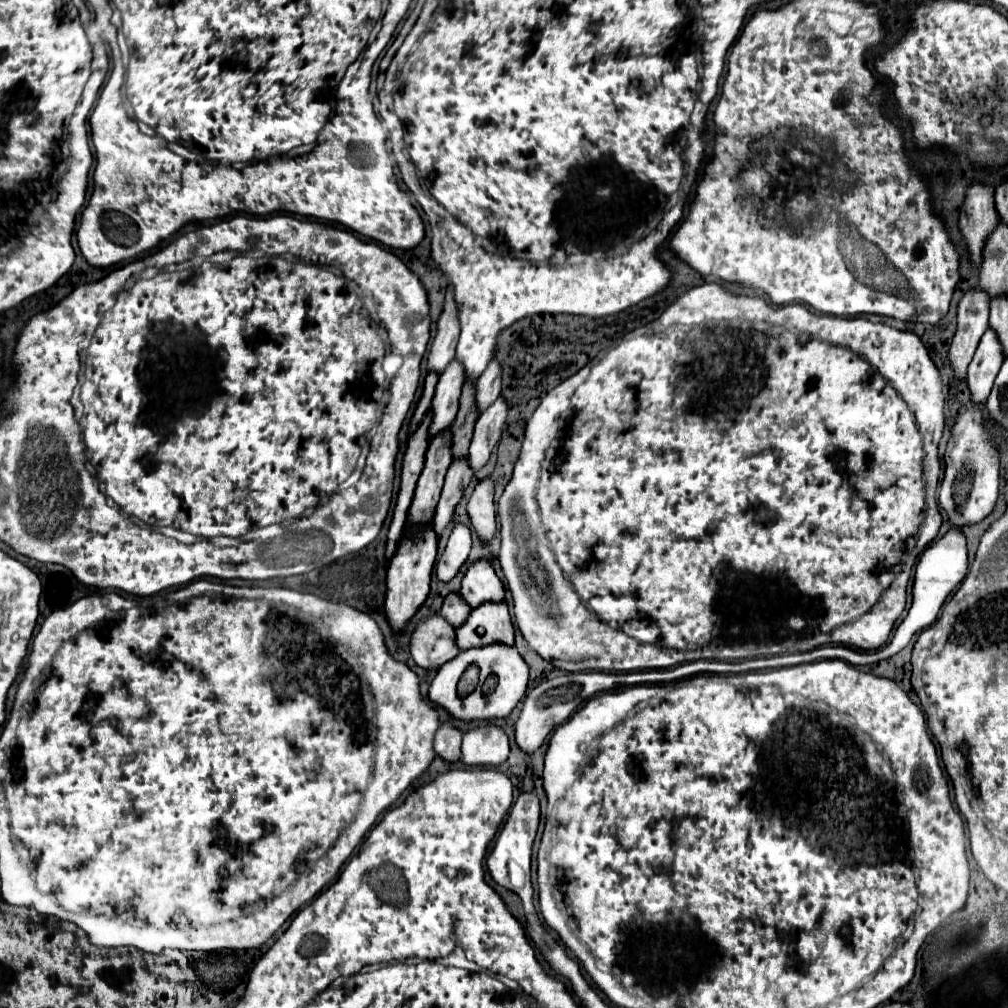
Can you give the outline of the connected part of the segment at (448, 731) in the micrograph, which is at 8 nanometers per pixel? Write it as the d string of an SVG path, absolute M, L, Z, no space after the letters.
M451 720L443 722L437 738L435 738L435 752L437 756L445 758L447 762L455 762L461 756L461 740L463 740L463 732L451 724Z

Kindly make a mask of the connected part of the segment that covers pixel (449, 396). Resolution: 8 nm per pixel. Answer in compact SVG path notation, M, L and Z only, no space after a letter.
M457 358L449 362L445 372L439 376L435 396L433 396L433 422L429 428L429 436L437 434L451 426L457 410L459 410L459 396L465 382L465 370Z

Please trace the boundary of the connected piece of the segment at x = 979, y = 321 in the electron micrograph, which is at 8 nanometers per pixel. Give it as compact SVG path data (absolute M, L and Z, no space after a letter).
M971 288L959 302L957 332L951 342L949 360L957 378L967 376L967 366L979 344L979 338L989 328L989 294L985 290Z

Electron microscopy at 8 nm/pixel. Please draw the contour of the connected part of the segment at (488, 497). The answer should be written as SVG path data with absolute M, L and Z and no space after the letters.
M487 476L481 480L473 496L469 498L467 512L471 516L471 526L481 540L489 540L495 534L495 506L493 506L493 482Z

